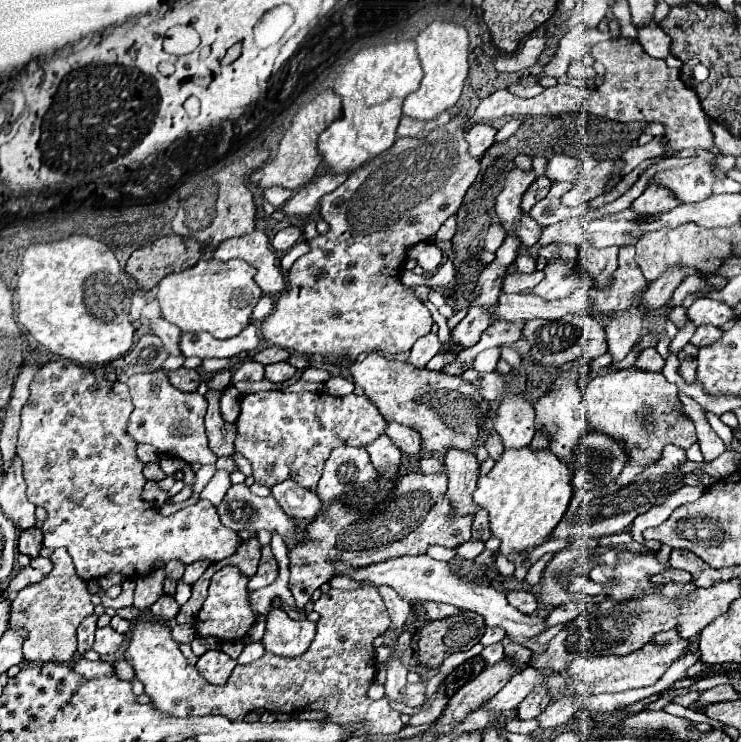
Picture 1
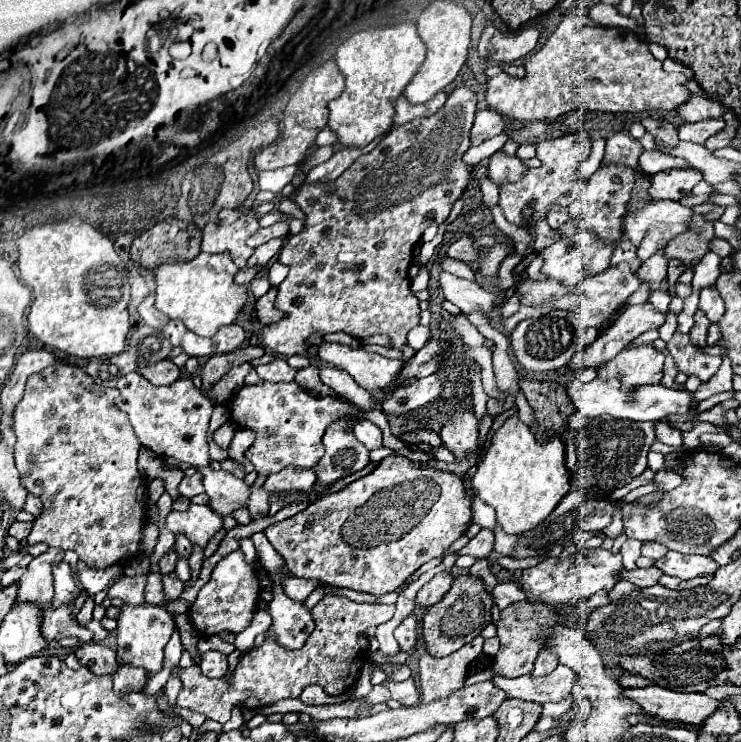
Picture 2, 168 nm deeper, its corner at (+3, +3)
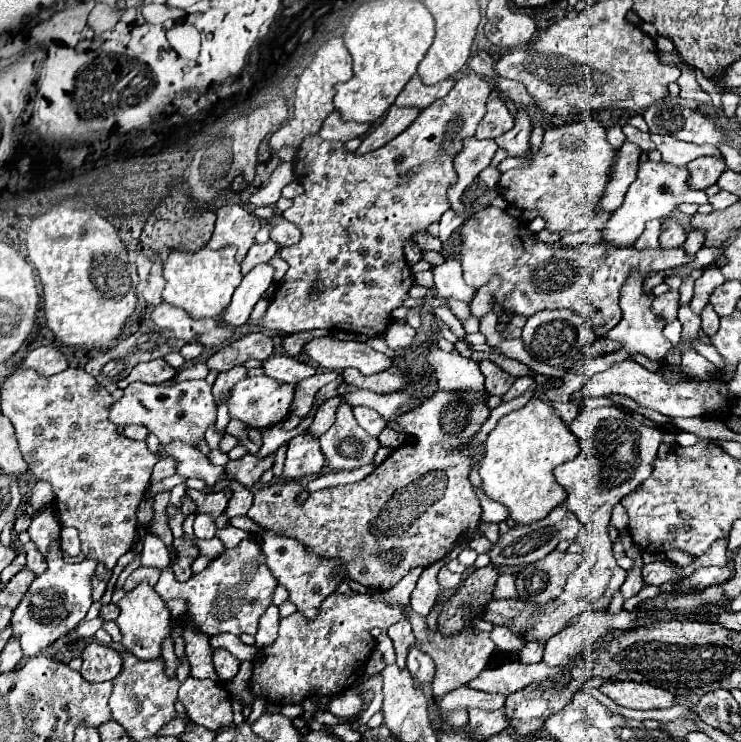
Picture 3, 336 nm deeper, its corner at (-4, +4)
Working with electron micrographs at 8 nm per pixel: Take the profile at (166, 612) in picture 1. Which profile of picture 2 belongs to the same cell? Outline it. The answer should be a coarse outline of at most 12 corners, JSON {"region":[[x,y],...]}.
{"region":[[174,573],[162,579],[164,603],[178,599],[184,583]]}

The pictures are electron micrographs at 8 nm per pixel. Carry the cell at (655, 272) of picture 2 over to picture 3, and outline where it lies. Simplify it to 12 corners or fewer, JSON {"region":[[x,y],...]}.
{"region":[[665,218],[663,248],[683,246],[687,232],[673,218]]}

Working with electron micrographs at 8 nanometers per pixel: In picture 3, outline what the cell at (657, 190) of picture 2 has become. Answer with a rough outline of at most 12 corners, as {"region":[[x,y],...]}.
{"region":[[715,156],[693,160],[689,186],[705,190],[725,172],[725,160]]}

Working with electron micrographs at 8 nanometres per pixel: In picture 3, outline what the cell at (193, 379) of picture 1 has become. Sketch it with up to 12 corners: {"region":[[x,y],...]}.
{"region":[[157,358],[137,364],[117,387],[125,389],[131,382],[163,384],[175,376],[165,360]]}

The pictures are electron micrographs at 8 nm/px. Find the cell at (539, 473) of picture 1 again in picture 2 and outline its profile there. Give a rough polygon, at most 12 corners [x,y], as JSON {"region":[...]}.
{"region":[[508,417],[472,477],[508,535],[570,491],[562,439]]}

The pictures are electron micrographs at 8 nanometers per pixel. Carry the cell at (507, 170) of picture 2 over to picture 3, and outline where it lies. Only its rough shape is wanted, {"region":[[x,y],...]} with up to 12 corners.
{"region":[[517,108],[515,126],[495,138],[509,156],[529,150],[533,124]]}

